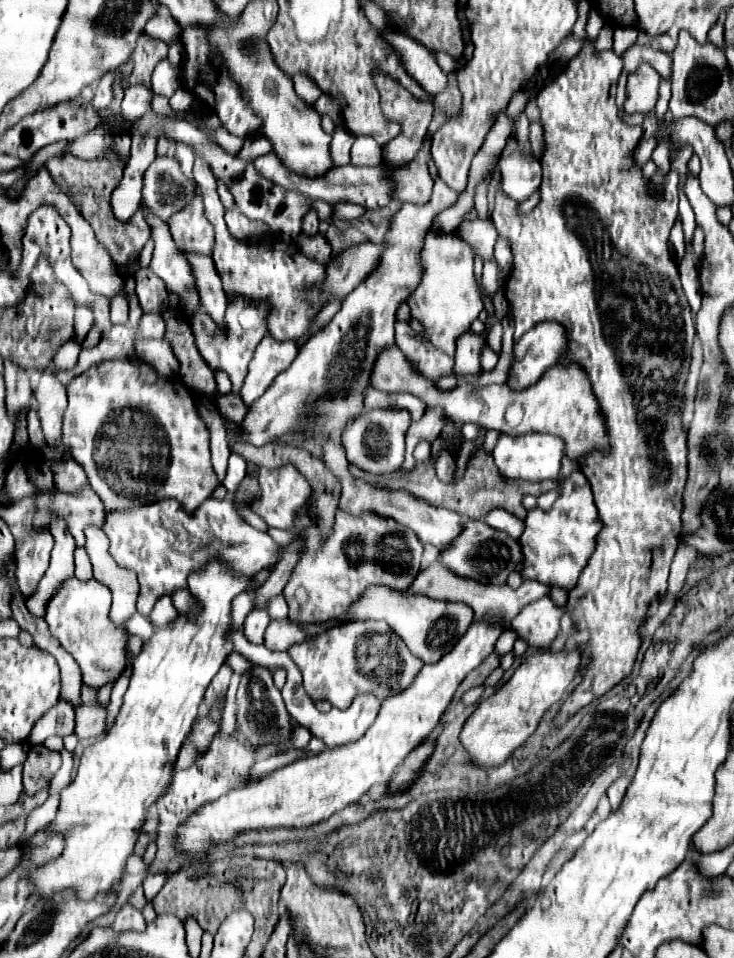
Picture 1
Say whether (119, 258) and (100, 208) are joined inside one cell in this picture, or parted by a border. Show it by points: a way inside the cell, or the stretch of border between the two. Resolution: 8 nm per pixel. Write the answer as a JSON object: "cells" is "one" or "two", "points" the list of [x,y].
{"cells":"one","points":[[118,258]]}

